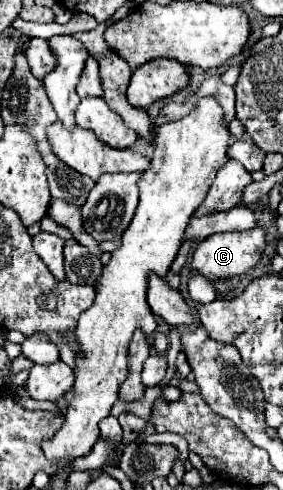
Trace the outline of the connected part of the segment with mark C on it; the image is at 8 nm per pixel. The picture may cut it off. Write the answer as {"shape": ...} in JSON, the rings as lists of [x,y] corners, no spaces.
{"shape":[[[258,225],[250,231],[244,233],[214,233],[210,237],[206,237],[194,251],[190,269],[204,275],[210,281],[218,281],[218,279],[232,279],[238,275],[248,273],[258,261],[260,255],[264,251],[264,229]]]}

